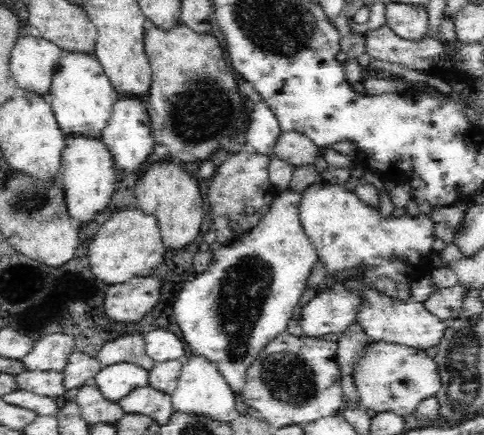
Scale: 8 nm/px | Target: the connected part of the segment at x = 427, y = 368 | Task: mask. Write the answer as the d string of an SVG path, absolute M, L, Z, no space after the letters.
M370 341L354 362L352 376L362 407L376 412L392 411L403 418L416 411L422 400L435 397L442 387L439 366L426 351L391 342Z

